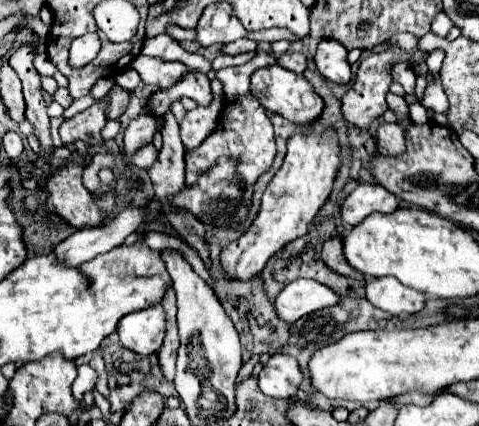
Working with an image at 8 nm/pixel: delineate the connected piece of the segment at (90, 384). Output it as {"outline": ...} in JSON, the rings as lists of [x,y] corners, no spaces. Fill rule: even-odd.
{"outline":[[[81,365],[81,367],[79,367],[79,375],[77,375],[77,379],[75,379],[75,385],[73,385],[73,395],[75,395],[75,399],[81,401],[83,395],[95,387],[97,379],[99,379],[97,371],[93,371],[89,365]]]}

